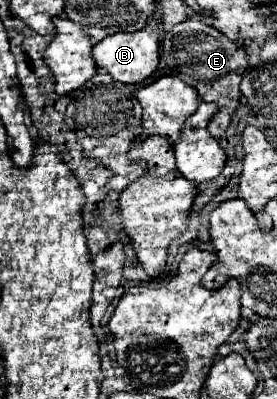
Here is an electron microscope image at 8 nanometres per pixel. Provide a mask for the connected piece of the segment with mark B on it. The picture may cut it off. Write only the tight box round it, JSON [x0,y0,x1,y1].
[92,21,160,85]

